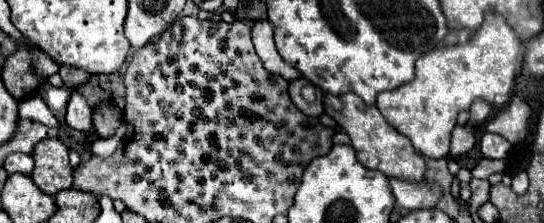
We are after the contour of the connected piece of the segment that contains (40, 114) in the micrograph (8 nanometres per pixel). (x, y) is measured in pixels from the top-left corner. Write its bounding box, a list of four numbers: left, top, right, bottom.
[20,94,62,126]

